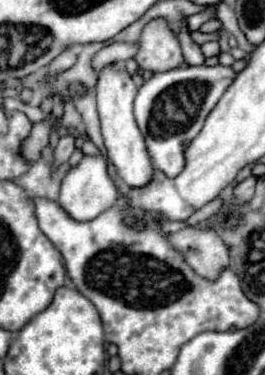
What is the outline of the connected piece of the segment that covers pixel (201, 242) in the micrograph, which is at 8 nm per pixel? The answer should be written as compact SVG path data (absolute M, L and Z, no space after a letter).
M192 227L188 231L170 233L168 239L200 277L214 281L228 269L228 247L216 231Z

